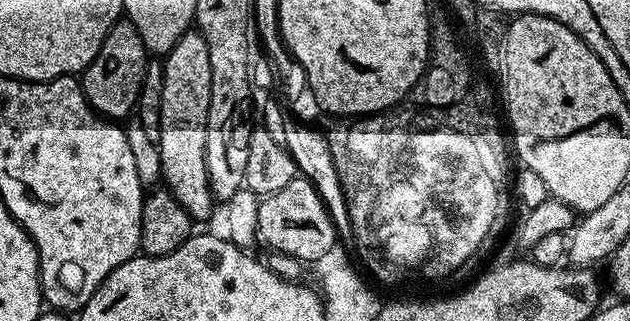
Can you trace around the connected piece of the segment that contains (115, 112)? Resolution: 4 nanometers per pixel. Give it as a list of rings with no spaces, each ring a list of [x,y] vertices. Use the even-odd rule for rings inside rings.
[[[130,20],[116,22],[105,36],[97,56],[81,75],[84,96],[95,113],[107,120],[126,119],[126,114],[136,109],[148,61],[147,45],[141,40],[134,24]]]

